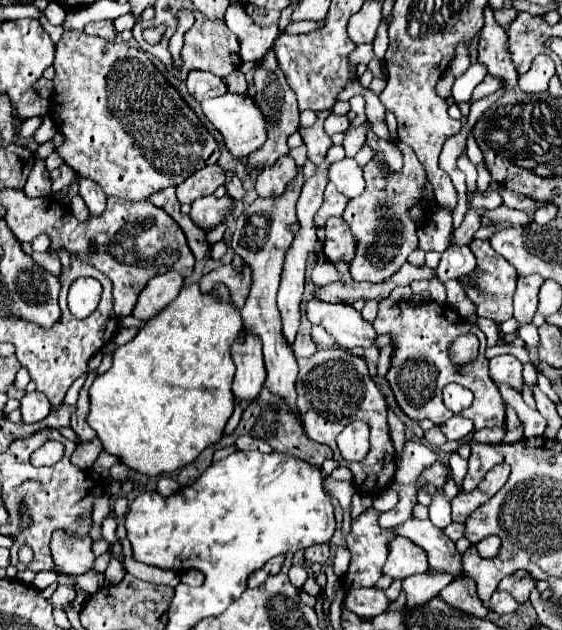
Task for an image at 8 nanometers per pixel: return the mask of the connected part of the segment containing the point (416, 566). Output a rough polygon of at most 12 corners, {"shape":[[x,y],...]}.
{"shape":[[409,539],[389,545],[383,573],[405,579],[427,573],[427,553]]}

